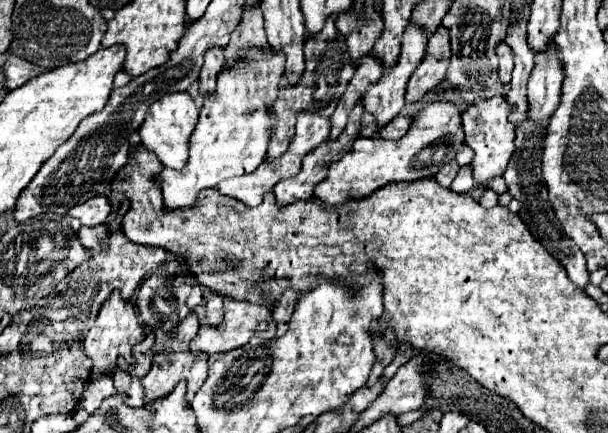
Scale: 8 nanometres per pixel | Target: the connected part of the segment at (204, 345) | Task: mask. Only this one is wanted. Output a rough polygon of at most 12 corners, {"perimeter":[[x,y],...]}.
{"perimeter":[[224,301],[218,327],[200,327],[194,355],[226,353],[272,339],[268,305]]}

